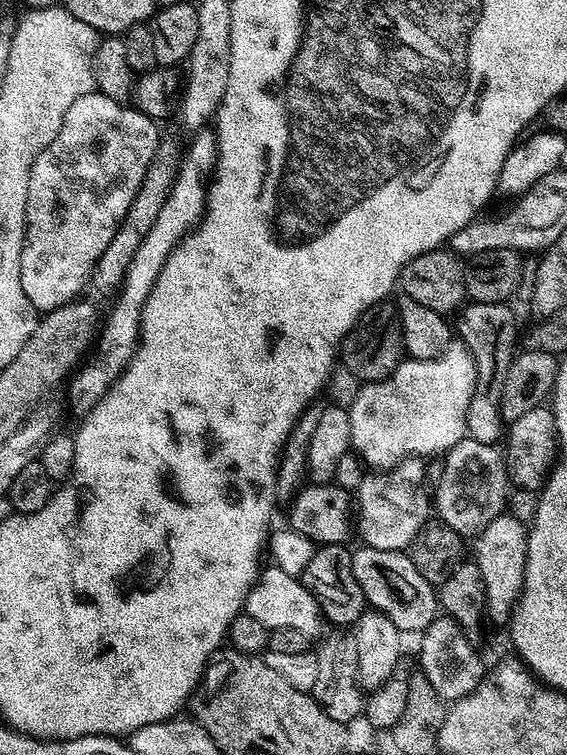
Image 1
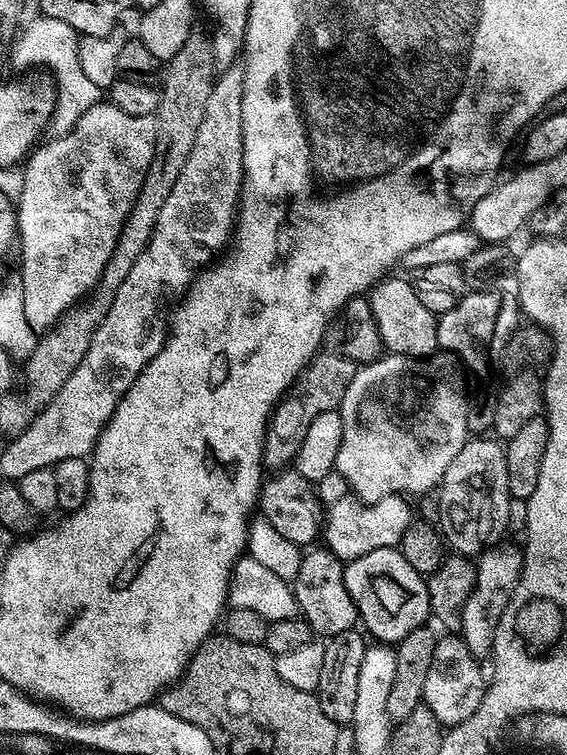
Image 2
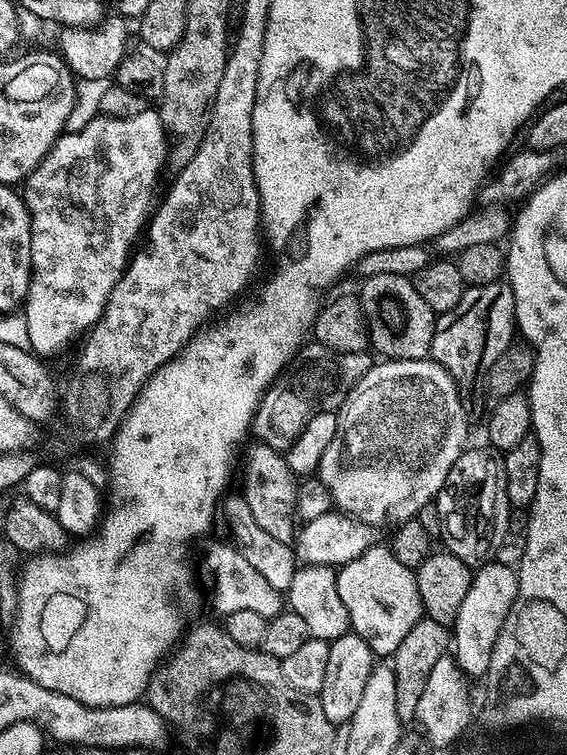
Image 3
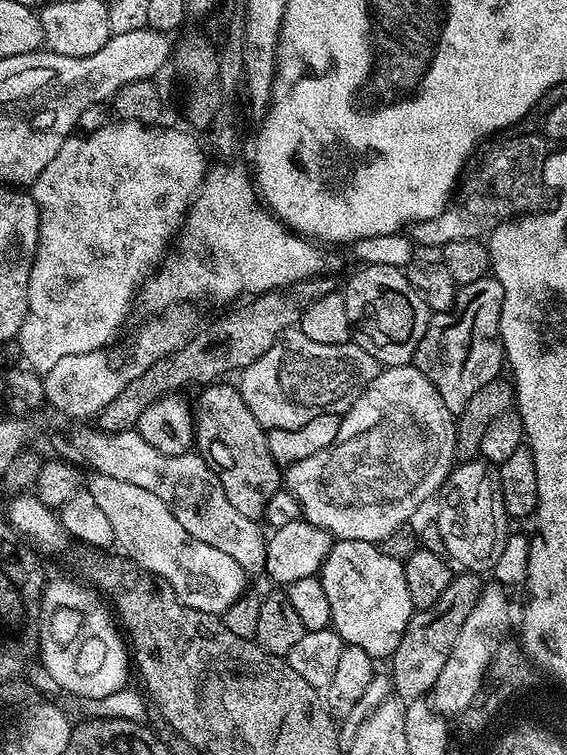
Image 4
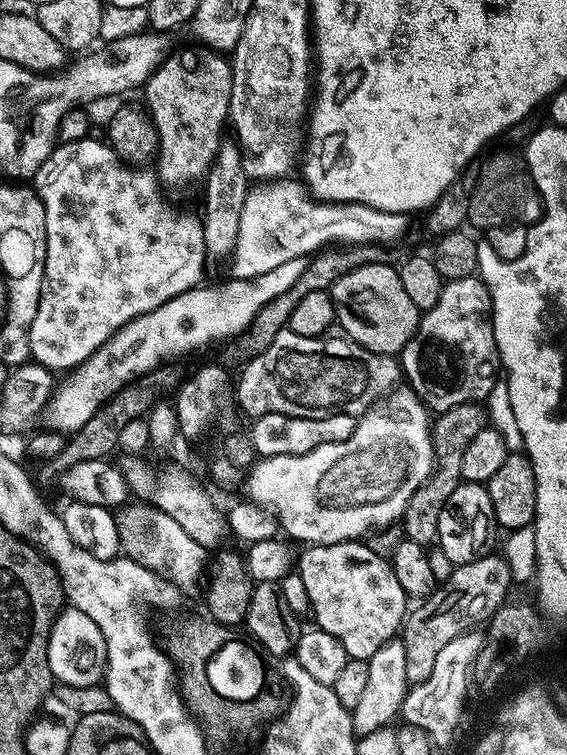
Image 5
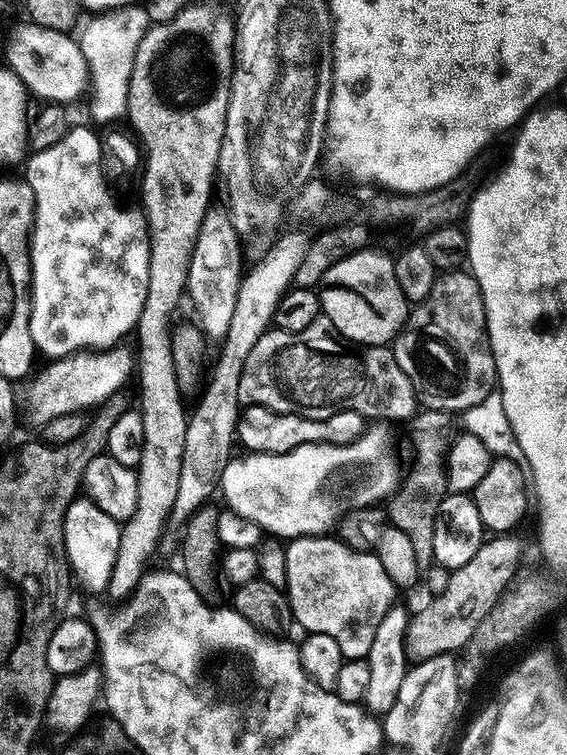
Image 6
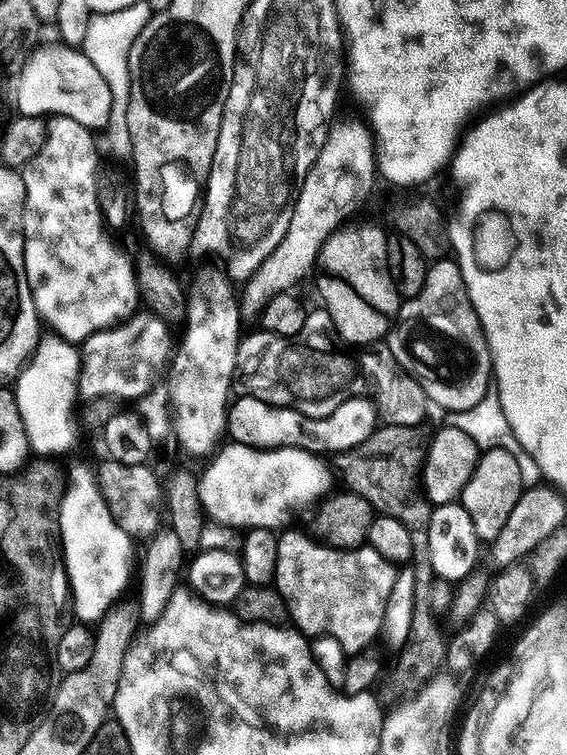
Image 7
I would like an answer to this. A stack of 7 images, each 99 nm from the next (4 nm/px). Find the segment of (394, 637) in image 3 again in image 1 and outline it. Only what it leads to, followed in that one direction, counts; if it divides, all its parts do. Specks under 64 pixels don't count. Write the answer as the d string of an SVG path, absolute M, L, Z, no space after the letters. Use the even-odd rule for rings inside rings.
M360 546L360 549L352 552L352 569L354 578L358 578L358 586L362 586L365 601L390 622L394 622L394 626L398 626L401 634L423 633L428 623L436 619L437 589L430 582L426 582L422 574L418 574L411 555Z

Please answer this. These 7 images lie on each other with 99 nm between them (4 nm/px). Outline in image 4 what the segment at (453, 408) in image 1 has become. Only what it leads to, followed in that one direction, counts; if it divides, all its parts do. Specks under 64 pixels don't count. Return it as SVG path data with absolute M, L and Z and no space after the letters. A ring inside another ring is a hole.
M403 364L397 368L384 368L368 384L368 388L354 402L354 406L350 406L350 410L340 416L338 438L334 438L334 442L328 447L327 452L319 452L310 458L302 458L302 462L287 465L282 476L283 483L300 504L303 519L309 520L314 526L318 526L322 530L326 530L336 540L361 540L362 542L376 544L386 539L390 534L394 534L394 530L405 527L409 523L408 519L431 496L433 499L439 493L440 488L444 485L445 478L452 471L454 461L457 459L455 446L456 419L454 413L446 406L446 402L442 402L442 394L438 394L434 382L430 382L430 378L426 378L426 374L419 372L415 366Z

